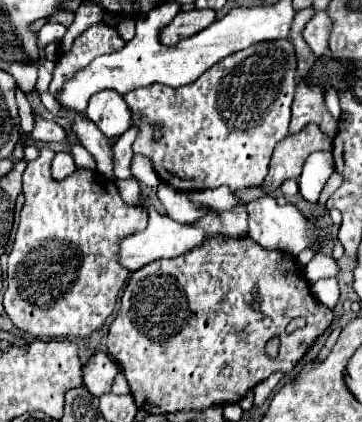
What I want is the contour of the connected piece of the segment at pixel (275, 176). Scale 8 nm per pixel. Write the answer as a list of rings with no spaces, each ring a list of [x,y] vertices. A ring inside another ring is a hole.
[[[307,124],[299,134],[291,134],[287,140],[279,142],[273,152],[269,174],[263,180],[263,190],[267,194],[275,192],[285,180],[299,178],[303,162],[309,154],[331,148],[331,138],[321,132],[317,124]]]

